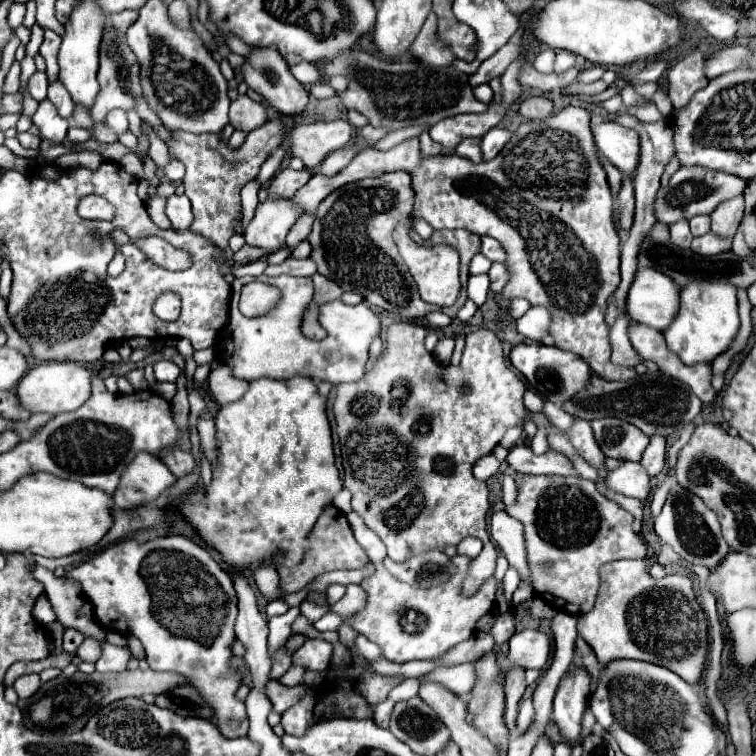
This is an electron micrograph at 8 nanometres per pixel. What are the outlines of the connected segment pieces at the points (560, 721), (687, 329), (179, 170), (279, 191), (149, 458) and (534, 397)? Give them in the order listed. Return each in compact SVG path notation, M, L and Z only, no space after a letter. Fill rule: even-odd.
M585 669L573 675L565 675L553 699L553 721L559 727L563 741L571 747L581 745L581 719L589 705L589 683L591 677Z
M689 281L689 285L681 287L681 307L677 311L677 317L669 325L669 329L663 331L665 341L673 353L679 355L679 359L685 365L701 363L701 361L713 361L719 353L723 353L729 343L733 341L737 329L739 329L739 313L737 313L737 289L725 281Z
M173 159L173 161L165 167L163 173L165 173L165 177L167 177L169 181L181 181L183 175L185 175L185 165L181 165L181 161Z
M291 167L283 169L281 173L275 175L271 189L269 189L269 197L285 197L291 199L299 187L303 187L307 181L311 179L311 171L309 169L301 169L295 171Z
M139 453L121 473L121 481L113 495L115 505L131 509L159 497L175 483L173 473L151 453Z
M527 389L527 391L525 391L523 403L525 403L525 407L527 407L531 413L541 413L541 411L543 411L543 399L541 399L533 389Z

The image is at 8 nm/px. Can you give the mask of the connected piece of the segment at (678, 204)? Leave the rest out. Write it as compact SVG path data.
M681 167L671 179L667 187L661 187L657 191L653 211L659 223L663 225L673 225L679 219L691 219L695 215L707 215L711 213L719 203L733 199L741 195L747 187L747 181L729 175L729 173L715 173L705 167Z

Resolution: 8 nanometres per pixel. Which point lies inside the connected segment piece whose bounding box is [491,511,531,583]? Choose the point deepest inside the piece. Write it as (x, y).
(507, 532)

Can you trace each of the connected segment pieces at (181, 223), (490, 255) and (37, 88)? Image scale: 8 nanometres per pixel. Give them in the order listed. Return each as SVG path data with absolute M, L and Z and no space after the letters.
M171 195L167 199L167 209L165 209L167 217L173 223L173 229L187 229L193 221L193 213L191 213L191 203L185 195Z
M481 237L481 253L487 259L499 261L499 263L503 263L507 259L507 253L505 253L503 245L497 239L493 239L493 237Z
M33 73L29 83L27 83L27 91L35 101L43 101L47 97L47 77L45 73Z

